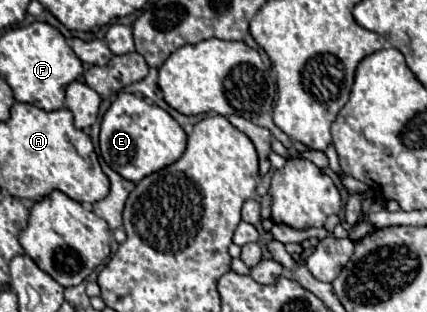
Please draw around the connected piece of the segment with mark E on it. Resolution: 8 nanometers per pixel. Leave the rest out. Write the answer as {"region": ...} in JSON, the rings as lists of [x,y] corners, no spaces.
{"region":[[[120,93],[102,119],[100,153],[116,173],[132,183],[178,161],[186,149],[186,141],[184,129],[164,109],[132,93]]]}

